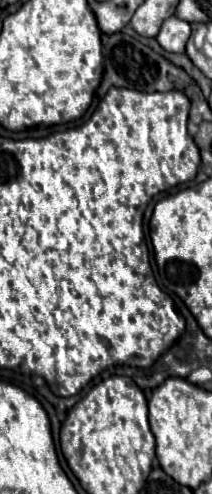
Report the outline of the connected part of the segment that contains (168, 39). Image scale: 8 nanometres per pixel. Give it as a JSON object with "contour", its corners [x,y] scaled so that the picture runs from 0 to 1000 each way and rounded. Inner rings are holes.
{"contour":[[[807,32],[769,45],[769,53],[741,69],[741,85],[759,89],[759,97],[778,105],[863,105],[892,73],[901,73],[892,45],[844,40],[835,32]]]}

